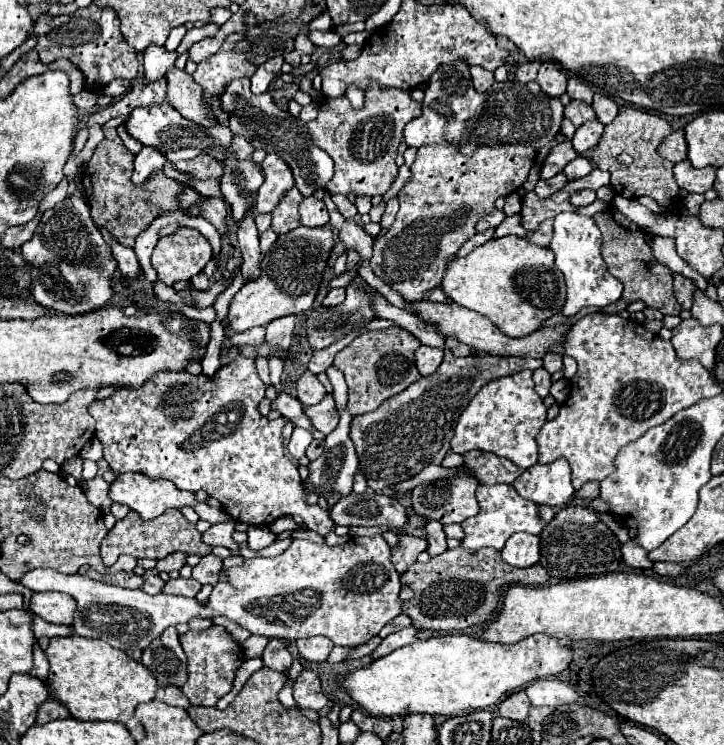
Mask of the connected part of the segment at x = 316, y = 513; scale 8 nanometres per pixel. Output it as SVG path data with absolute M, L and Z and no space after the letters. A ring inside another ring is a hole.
M235 357L229 365L219 367L213 379L191 373L159 373L139 389L119 389L103 401L93 401L89 413L97 423L97 439L103 445L103 459L109 467L121 475L127 471L145 473L173 481L185 491L207 491L213 499L223 503L223 509L233 521L247 525L271 525L283 515L299 515L305 527L327 535L335 525L331 517L319 505L305 501L305 485L299 477L297 465L285 455L283 427L289 419L279 417L269 421L259 415L259 401L265 397L265 385L257 375L255 361L247 357Z

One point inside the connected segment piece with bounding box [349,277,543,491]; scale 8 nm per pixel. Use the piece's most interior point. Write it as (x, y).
(394, 442)

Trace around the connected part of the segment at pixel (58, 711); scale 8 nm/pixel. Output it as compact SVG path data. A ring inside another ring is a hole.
M47 699L41 707L39 707L39 715L37 715L37 723L43 725L43 723L49 723L53 719L67 719L69 717L69 711L65 709L65 705L61 705L59 701L55 699Z

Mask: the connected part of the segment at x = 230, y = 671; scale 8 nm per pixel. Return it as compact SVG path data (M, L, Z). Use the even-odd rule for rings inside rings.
M211 625L201 631L187 631L179 637L183 651L187 653L187 683L181 687L185 697L191 701L191 705L215 705L223 695L227 695L233 689L235 671L245 661L241 645L233 639L233 635L221 627Z

